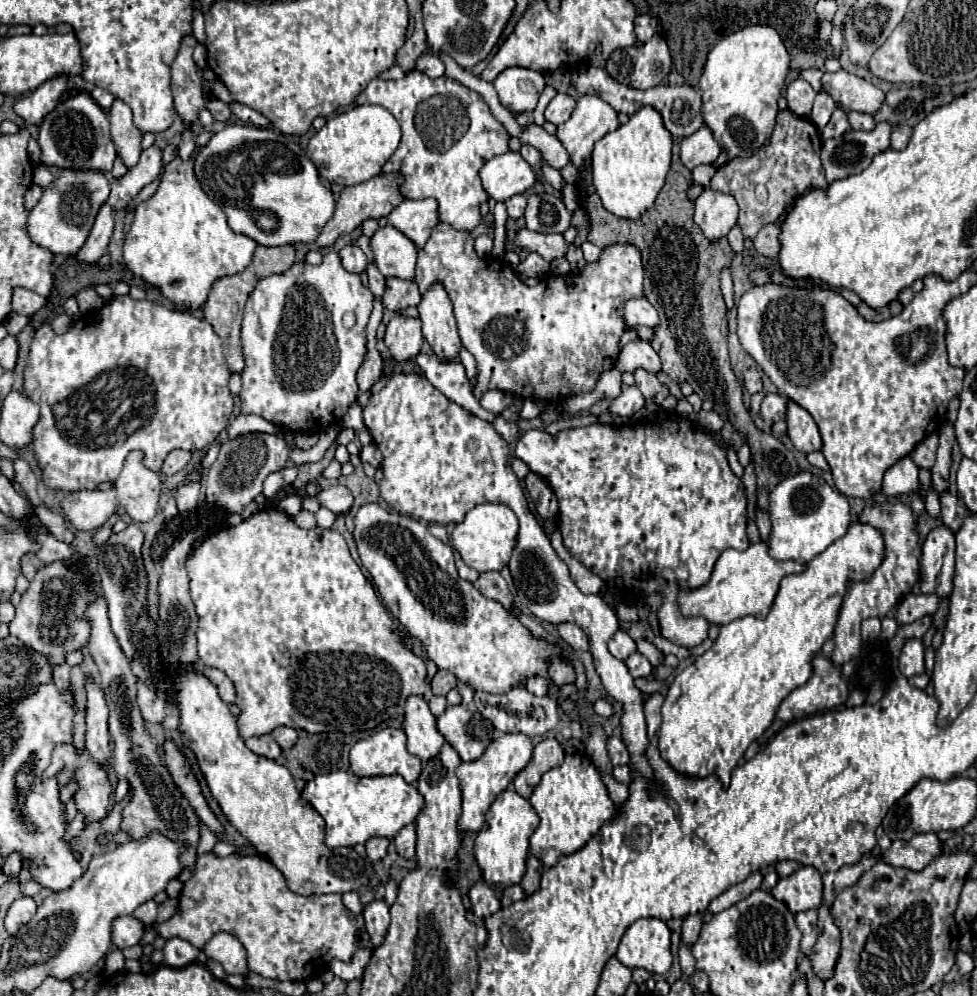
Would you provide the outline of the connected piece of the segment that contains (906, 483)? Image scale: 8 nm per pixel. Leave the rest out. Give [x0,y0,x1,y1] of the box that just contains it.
[882,456,918,496]

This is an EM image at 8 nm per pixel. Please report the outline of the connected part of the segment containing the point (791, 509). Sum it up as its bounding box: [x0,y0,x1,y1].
[770,472,854,562]

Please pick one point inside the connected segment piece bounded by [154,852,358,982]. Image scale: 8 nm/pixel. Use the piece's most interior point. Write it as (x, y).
(288, 937)

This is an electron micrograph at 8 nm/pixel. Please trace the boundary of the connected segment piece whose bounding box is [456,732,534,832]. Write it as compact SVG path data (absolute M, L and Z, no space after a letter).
M518 732L518 734L504 734L500 738L494 738L484 754L474 760L472 764L460 764L456 770L456 776L460 780L460 790L462 790L462 816L460 816L460 830L474 830L480 832L486 828L486 812L490 804L496 800L500 792L504 792L514 776L528 766L532 760L532 750L534 742L530 736Z

